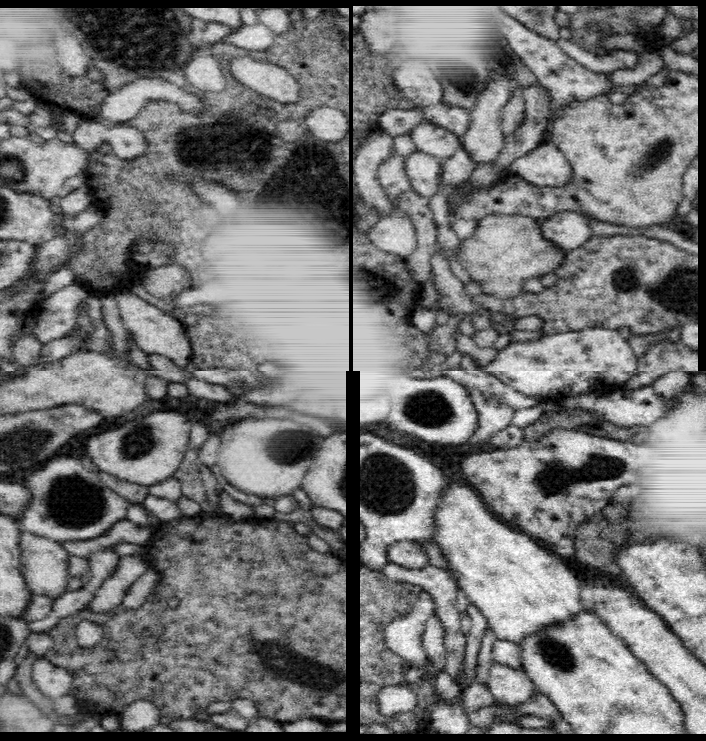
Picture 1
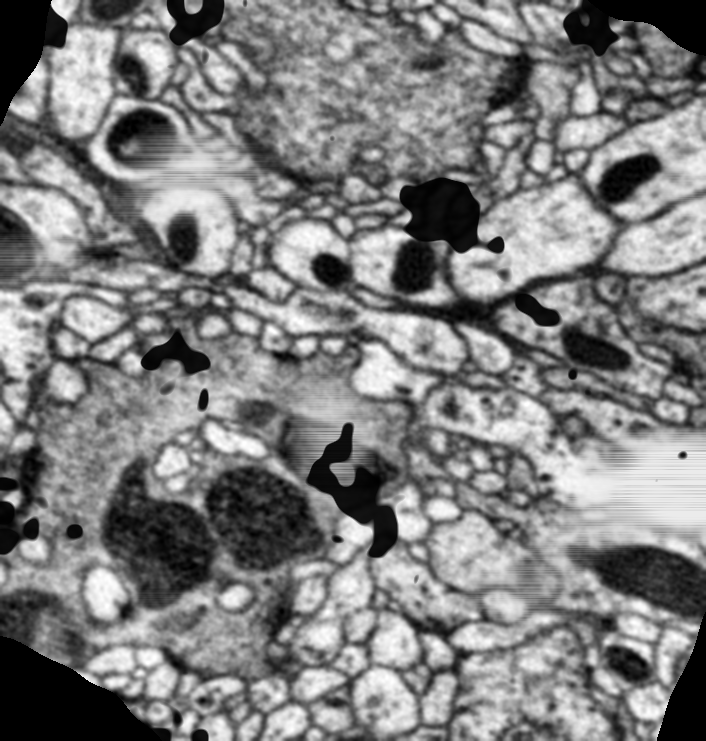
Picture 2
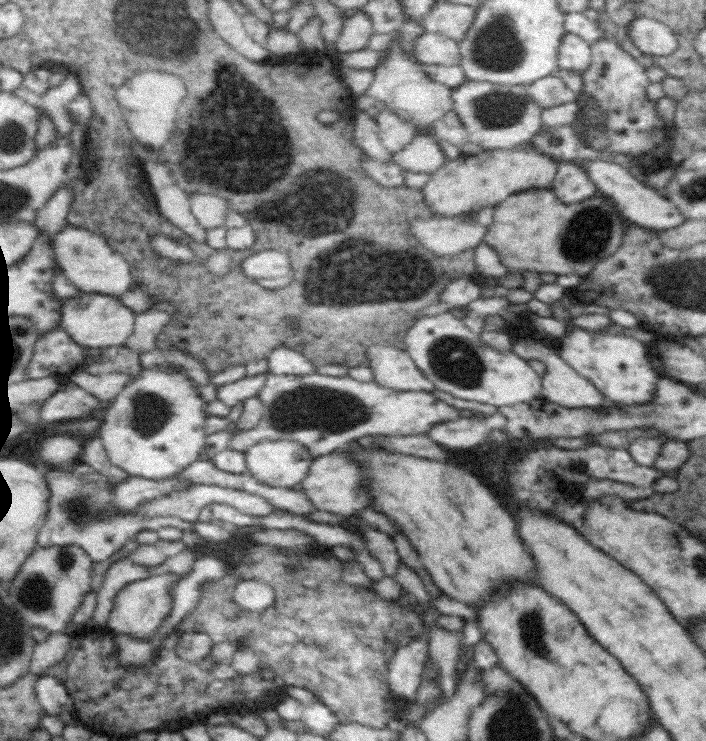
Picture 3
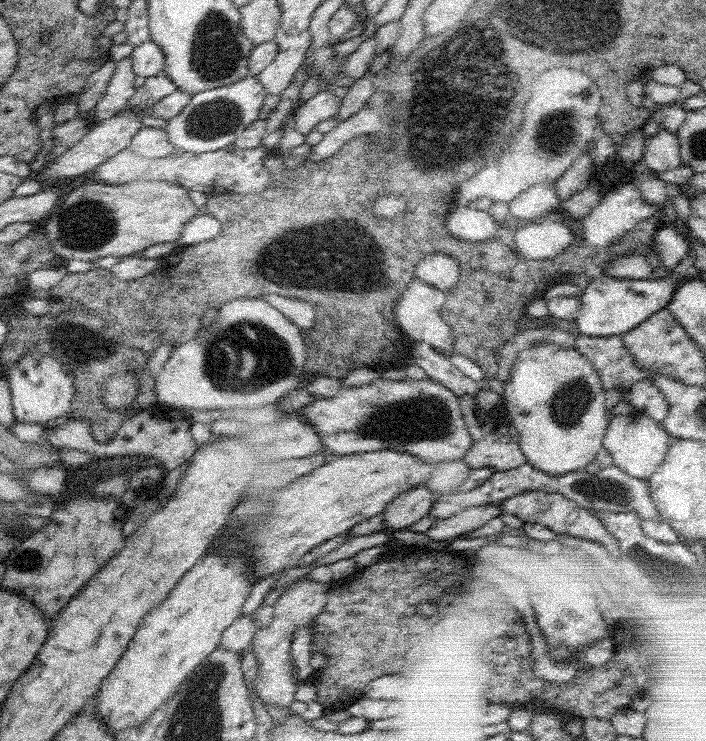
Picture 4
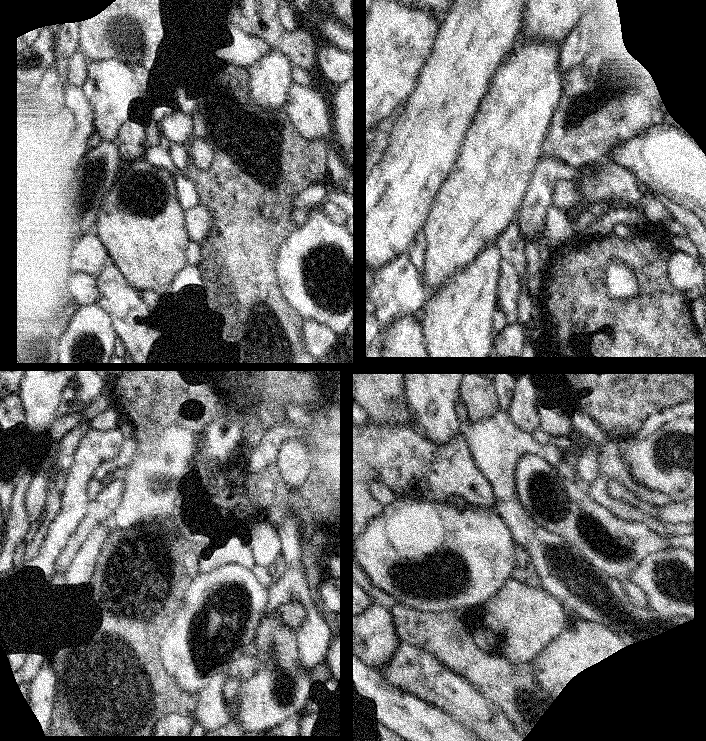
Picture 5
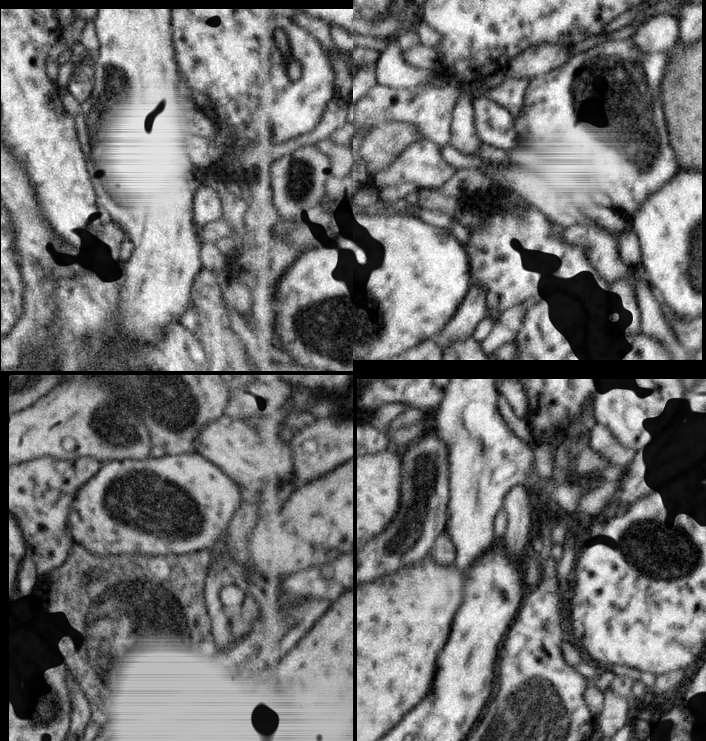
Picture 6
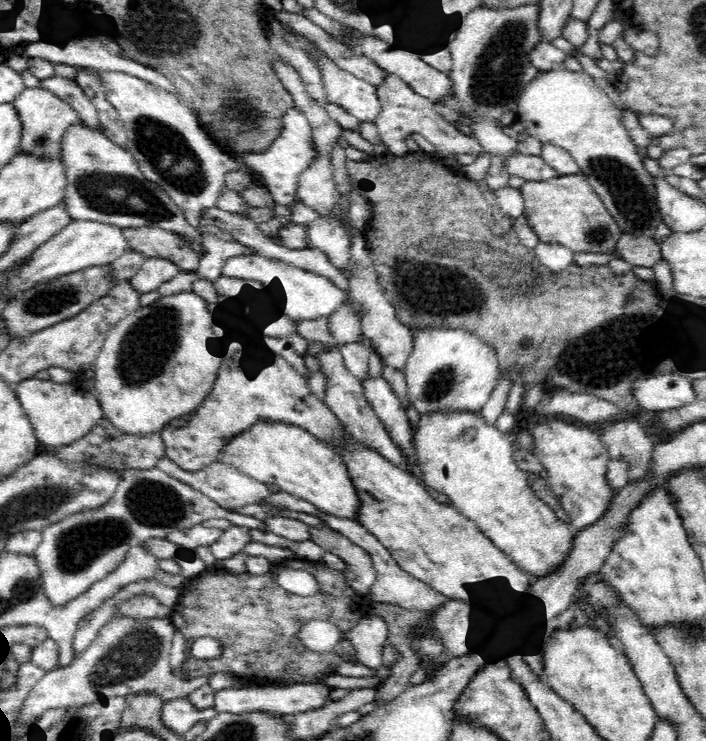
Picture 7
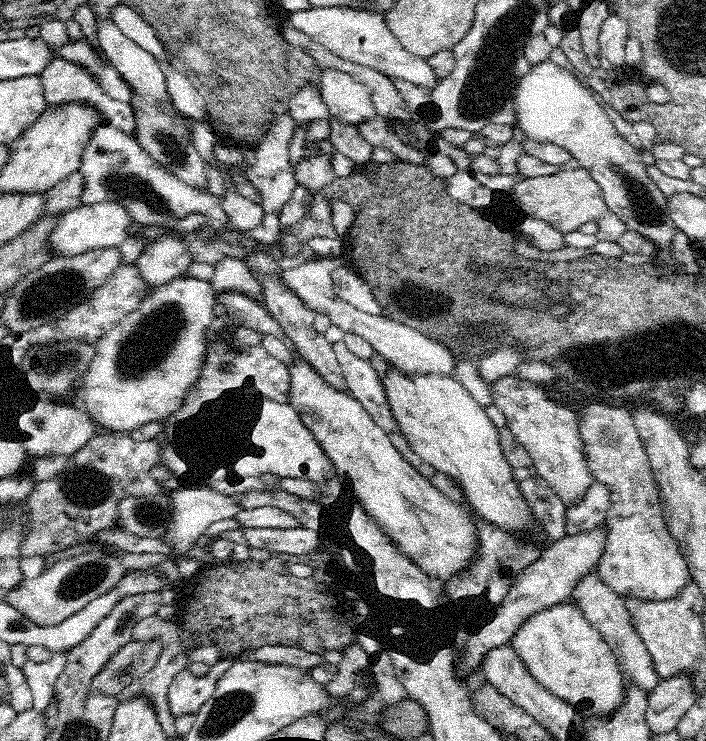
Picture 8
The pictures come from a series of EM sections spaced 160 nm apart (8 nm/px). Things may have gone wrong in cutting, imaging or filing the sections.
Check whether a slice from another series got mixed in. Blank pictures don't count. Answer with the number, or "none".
6

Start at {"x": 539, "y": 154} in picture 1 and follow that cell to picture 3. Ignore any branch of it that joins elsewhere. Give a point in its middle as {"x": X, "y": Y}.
{"x": 630, "y": 198}

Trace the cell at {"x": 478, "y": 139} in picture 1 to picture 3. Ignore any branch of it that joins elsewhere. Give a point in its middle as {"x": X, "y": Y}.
{"x": 516, "y": 42}

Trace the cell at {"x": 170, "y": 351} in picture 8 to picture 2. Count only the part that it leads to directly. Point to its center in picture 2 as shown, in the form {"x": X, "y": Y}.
{"x": 196, "y": 226}

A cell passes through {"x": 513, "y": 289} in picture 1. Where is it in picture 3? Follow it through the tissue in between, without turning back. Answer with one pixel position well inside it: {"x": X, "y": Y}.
{"x": 530, "y": 231}

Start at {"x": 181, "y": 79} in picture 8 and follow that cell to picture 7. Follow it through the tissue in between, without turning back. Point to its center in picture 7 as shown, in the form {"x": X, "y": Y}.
{"x": 79, "y": 54}

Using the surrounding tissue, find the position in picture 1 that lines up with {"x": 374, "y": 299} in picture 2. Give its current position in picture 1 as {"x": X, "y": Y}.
{"x": 341, "y": 435}

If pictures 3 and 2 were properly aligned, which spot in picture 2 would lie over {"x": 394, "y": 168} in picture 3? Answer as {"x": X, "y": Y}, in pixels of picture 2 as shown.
{"x": 323, "y": 574}

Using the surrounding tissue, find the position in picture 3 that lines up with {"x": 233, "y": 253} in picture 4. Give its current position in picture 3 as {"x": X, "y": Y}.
{"x": 455, "y": 271}

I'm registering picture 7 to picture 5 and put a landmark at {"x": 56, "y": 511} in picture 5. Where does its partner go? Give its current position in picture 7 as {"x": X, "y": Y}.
{"x": 336, "y": 65}

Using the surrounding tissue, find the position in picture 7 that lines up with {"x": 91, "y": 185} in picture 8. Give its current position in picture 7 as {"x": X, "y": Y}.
{"x": 92, "y": 193}

